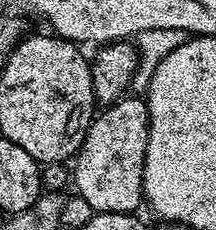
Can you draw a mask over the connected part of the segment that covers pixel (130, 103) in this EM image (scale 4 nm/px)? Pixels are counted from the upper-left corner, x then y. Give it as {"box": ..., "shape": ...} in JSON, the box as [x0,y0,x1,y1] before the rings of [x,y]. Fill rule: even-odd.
{"box":[72,94,150,213],"shape":[[[127,94],[121,100],[105,105],[90,121],[90,128],[78,150],[78,155],[72,164],[72,184],[77,195],[92,206],[94,213],[124,212],[137,213],[138,207],[143,207],[142,183],[144,182],[144,158],[148,154],[148,130],[150,129],[150,115],[145,99],[138,94]]]}

